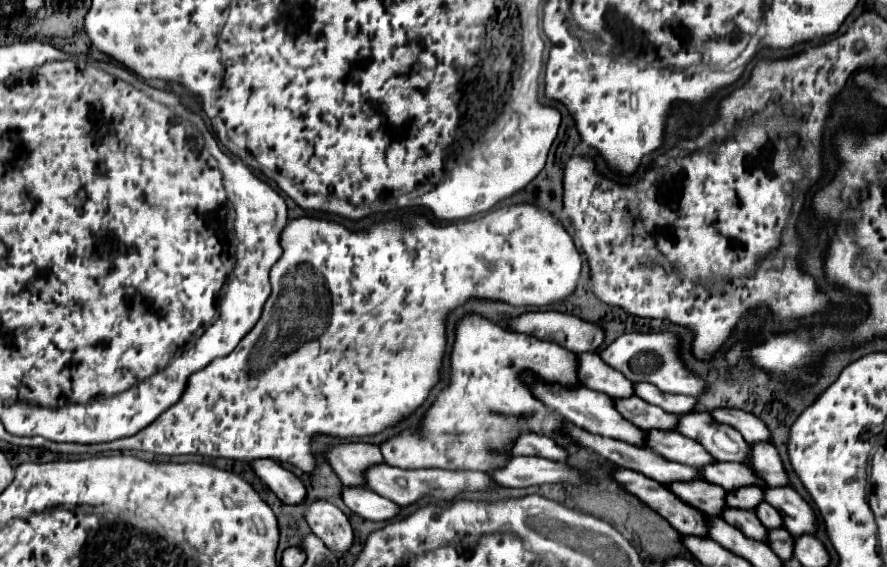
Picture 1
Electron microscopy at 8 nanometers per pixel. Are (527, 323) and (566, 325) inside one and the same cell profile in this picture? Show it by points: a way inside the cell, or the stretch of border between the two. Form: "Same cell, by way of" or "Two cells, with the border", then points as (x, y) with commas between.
Same cell, by way of (547, 319)

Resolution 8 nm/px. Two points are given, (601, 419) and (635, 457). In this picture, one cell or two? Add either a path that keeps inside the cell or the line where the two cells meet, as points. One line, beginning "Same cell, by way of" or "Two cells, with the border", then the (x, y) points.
Two cells, with the border (567, 422), (571, 422), (574, 426), (590, 432), (590, 434), (623, 440), (632, 446), (648, 446)

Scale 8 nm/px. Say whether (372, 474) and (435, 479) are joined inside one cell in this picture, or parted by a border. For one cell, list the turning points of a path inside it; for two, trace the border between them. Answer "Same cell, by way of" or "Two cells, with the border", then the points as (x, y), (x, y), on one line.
Same cell, by way of (385, 471)

